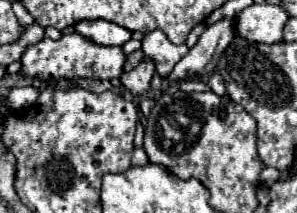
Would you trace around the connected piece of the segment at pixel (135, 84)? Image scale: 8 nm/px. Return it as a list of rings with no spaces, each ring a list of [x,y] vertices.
[[[142,61],[138,67],[134,67],[128,73],[122,73],[120,81],[124,85],[124,89],[128,89],[132,95],[146,95],[150,81],[154,75],[154,65],[152,61]]]

